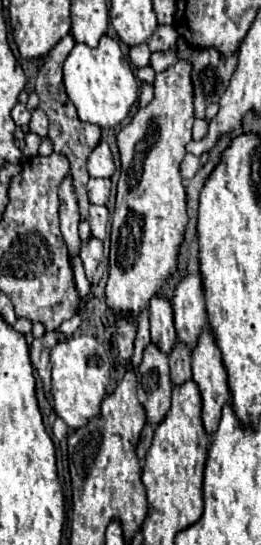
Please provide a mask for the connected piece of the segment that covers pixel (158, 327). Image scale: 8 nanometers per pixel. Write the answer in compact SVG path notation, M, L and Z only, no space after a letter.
M166 296L150 298L150 332L154 344L158 344L164 352L172 350L176 340L176 328L172 304Z

